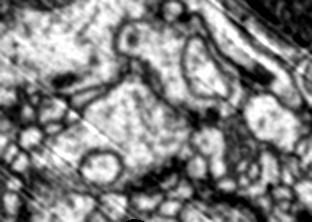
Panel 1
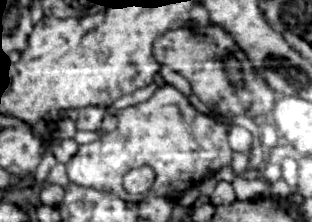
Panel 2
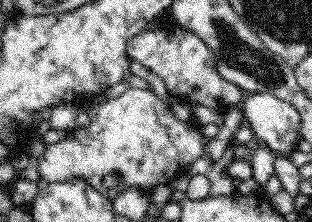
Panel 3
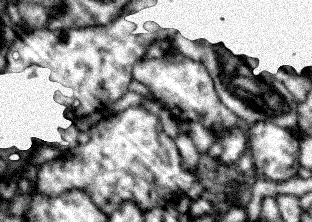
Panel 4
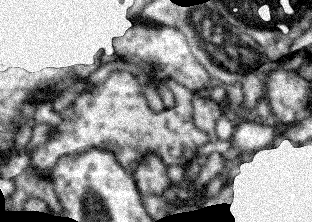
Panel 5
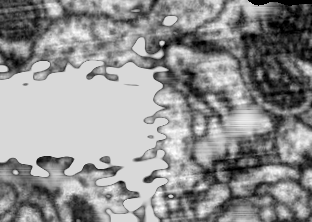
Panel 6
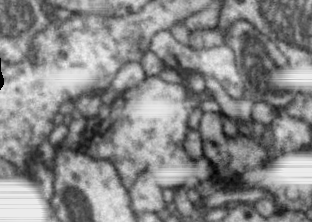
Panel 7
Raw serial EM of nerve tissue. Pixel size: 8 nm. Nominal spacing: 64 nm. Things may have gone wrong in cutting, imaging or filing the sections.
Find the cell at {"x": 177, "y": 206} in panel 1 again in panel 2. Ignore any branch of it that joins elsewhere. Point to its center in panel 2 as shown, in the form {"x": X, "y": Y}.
{"x": 204, "y": 215}

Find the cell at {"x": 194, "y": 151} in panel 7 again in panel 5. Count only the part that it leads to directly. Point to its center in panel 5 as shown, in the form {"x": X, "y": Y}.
{"x": 206, "y": 113}

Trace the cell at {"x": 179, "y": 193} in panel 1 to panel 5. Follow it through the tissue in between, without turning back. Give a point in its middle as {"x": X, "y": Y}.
{"x": 249, "y": 137}

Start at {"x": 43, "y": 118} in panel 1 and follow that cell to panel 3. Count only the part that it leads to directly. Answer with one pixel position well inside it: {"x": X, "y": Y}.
{"x": 64, "y": 116}

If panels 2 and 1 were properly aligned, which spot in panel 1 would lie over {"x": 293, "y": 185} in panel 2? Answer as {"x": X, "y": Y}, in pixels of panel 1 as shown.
{"x": 254, "y": 184}

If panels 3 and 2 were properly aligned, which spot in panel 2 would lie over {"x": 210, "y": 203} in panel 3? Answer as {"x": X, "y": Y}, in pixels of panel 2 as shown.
{"x": 236, "y": 207}

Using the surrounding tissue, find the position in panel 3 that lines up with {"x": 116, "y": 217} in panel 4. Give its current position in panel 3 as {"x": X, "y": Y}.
{"x": 120, "y": 197}

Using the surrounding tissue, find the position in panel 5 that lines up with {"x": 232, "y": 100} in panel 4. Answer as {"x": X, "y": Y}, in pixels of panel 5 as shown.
{"x": 210, "y": 62}

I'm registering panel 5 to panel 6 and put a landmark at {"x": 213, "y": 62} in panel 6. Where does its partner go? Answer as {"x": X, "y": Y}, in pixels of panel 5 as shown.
{"x": 163, "y": 40}

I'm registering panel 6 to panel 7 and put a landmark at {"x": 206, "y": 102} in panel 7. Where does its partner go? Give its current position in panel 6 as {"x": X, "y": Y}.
{"x": 213, "y": 110}

